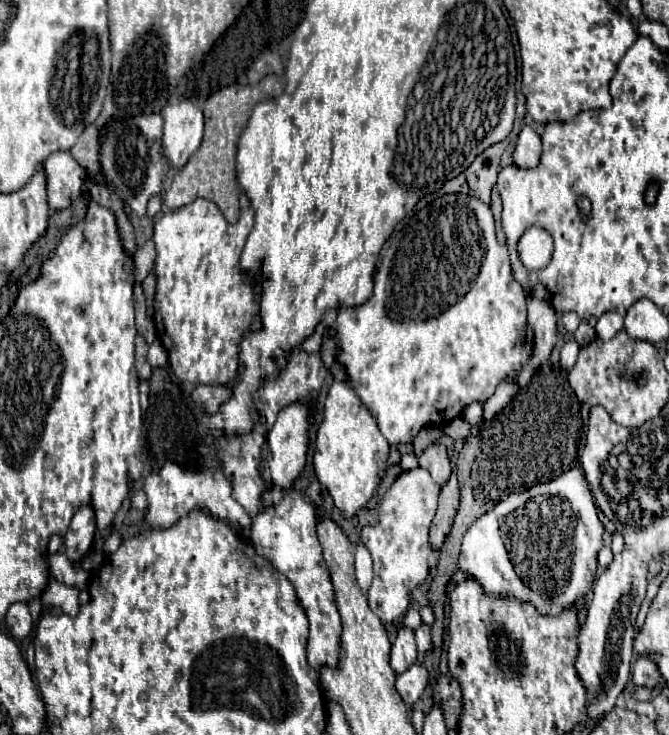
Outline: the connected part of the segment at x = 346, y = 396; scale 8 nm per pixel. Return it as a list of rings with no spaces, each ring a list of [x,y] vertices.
[[[334,382],[328,390],[322,422],[316,432],[316,452],[312,458],[320,484],[330,492],[336,508],[352,518],[368,504],[388,466],[388,442],[380,434],[376,420],[346,382]]]

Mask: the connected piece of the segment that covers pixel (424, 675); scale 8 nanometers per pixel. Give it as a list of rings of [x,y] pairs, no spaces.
[[[420,664],[410,666],[404,674],[396,678],[396,690],[408,708],[412,708],[412,704],[424,694],[426,684],[428,684],[428,672]]]

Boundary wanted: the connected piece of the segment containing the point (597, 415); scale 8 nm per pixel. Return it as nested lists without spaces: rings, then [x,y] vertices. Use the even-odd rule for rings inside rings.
[[[592,406],[585,434],[586,441],[579,459],[598,508],[610,520],[616,520],[616,514],[612,510],[610,498],[604,494],[604,490],[600,486],[602,464],[606,462],[608,454],[612,452],[612,448],[616,444],[628,440],[632,434],[638,434],[638,432],[640,432],[640,428],[624,428],[624,426],[616,424],[602,406]]]

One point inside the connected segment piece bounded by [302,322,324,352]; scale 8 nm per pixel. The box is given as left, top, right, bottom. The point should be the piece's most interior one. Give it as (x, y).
(311, 343)

